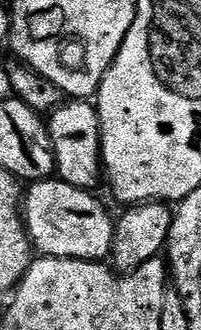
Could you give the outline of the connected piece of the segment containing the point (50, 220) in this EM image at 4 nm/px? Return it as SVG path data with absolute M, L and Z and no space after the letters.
M51 177L31 182L24 191L24 218L30 242L38 247L43 256L51 255L57 259L93 259L106 261L111 258L110 250L114 244L115 216L106 212L106 207L94 196L93 190L68 185L63 179Z

